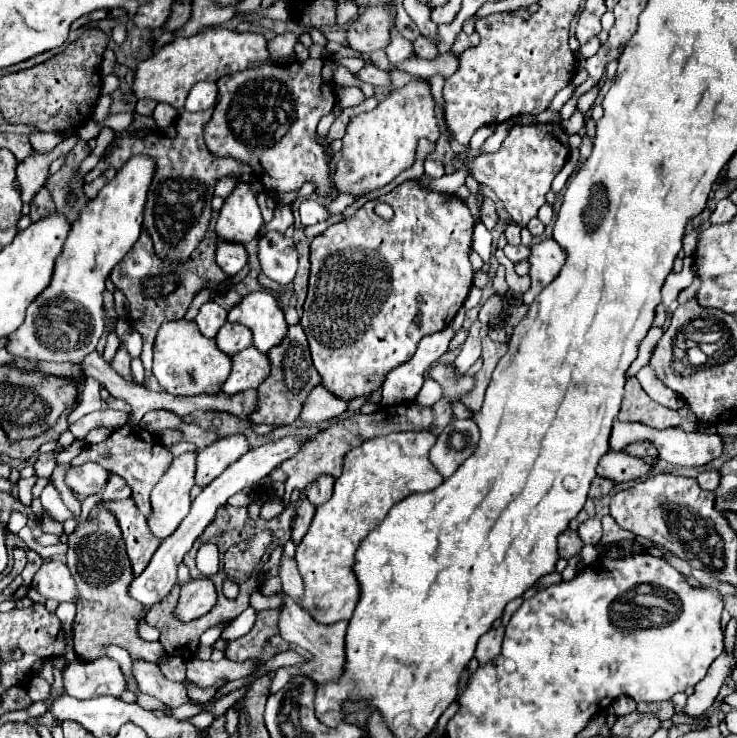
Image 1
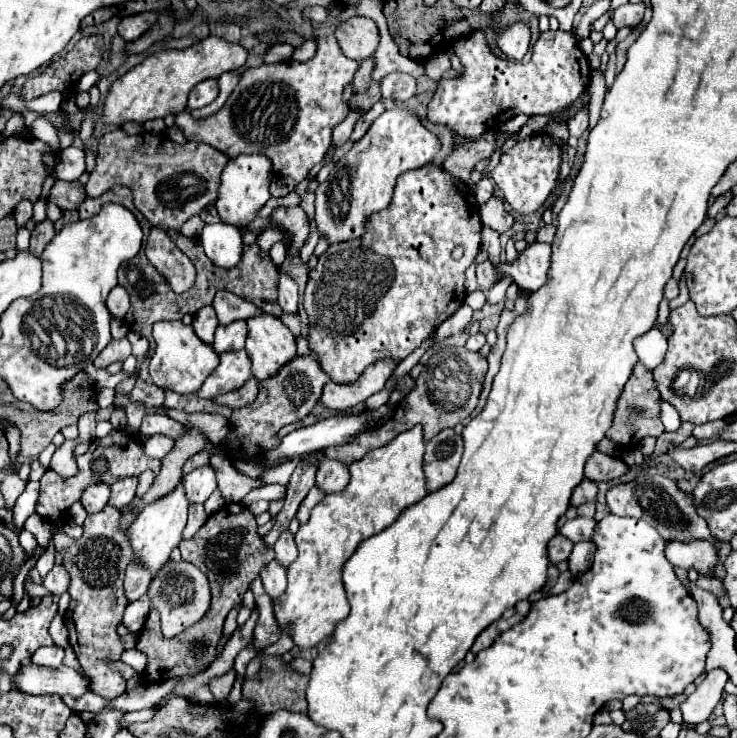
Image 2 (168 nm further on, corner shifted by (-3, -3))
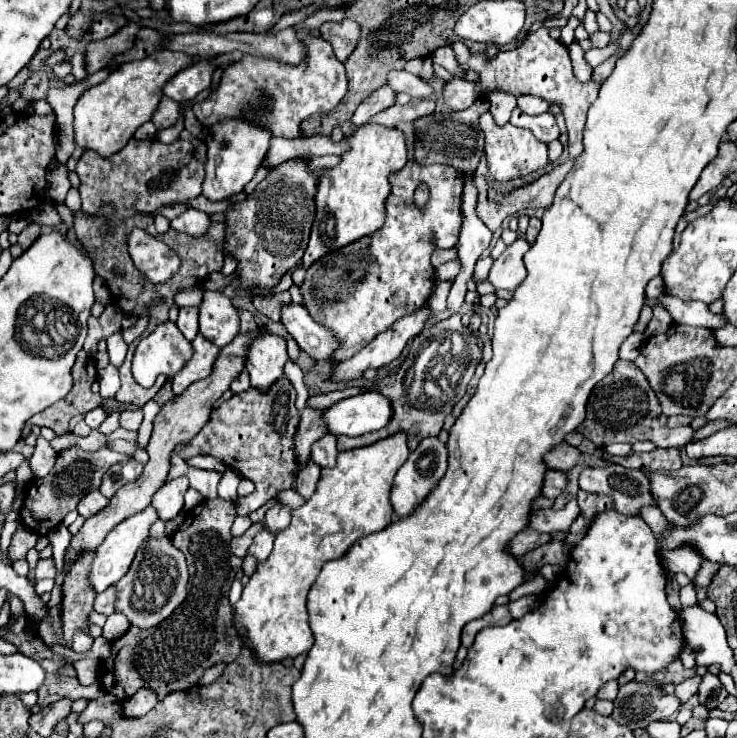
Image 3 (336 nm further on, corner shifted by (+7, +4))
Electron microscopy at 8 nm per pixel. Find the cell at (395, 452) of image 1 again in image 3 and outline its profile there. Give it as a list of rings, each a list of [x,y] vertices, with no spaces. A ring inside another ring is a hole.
[[[398,432],[392,438],[380,440],[366,448],[354,448],[354,450],[340,452],[336,466],[322,468],[316,492],[312,494],[310,500],[306,500],[304,506],[292,510],[290,526],[276,536],[270,558],[266,558],[266,562],[260,562],[256,566],[256,572],[250,576],[248,584],[244,586],[240,600],[234,604],[234,612],[232,612],[234,628],[236,632],[244,628],[242,642],[246,648],[252,650],[258,662],[266,662],[266,664],[282,662],[284,658],[296,658],[298,654],[310,650],[312,632],[308,632],[308,610],[306,610],[308,590],[326,562],[342,558],[358,538],[380,532],[392,522],[394,510],[390,506],[388,496],[390,496],[392,480],[398,468],[402,466],[402,462],[406,462],[408,454],[410,450],[406,446],[406,434]]]

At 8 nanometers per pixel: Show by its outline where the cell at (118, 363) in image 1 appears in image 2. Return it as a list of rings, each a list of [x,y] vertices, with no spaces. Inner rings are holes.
[[[124,337],[124,339],[112,339],[108,343],[108,347],[94,359],[94,365],[104,365],[108,367],[110,363],[114,361],[126,361],[126,357],[132,353],[132,347],[130,347],[130,341]]]

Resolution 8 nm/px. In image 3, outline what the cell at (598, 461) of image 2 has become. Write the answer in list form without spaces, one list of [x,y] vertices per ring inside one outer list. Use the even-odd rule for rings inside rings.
[[[560,442],[558,446],[554,446],[554,450],[544,454],[544,462],[552,470],[570,470],[578,462],[578,456],[580,456],[580,452],[574,446]]]

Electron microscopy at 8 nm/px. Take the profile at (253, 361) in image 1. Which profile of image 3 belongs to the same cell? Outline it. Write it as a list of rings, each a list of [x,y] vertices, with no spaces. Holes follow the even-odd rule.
[[[198,334],[194,338],[192,348],[194,348],[194,354],[192,354],[190,362],[186,362],[186,366],[178,374],[174,374],[174,378],[170,380],[172,392],[176,396],[182,394],[192,382],[206,378],[212,372],[212,366],[218,358],[218,352],[220,352],[220,348],[212,346],[206,338],[202,338],[202,334]]]

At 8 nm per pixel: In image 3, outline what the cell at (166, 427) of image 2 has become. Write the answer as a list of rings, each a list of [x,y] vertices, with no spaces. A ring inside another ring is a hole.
[[[134,410],[134,412],[122,412],[120,414],[120,426],[126,430],[138,430],[142,422],[142,410]]]

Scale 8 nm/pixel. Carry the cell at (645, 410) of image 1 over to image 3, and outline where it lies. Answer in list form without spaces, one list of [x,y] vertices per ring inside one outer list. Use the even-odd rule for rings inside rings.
[[[618,360],[614,364],[614,370],[594,386],[588,398],[586,418],[576,430],[600,448],[612,442],[634,444],[638,440],[650,440],[654,442],[656,448],[670,448],[670,446],[688,444],[696,432],[690,426],[680,426],[680,428],[662,426],[658,418],[660,418],[658,398],[650,388],[650,384],[646,382],[646,378],[640,374],[640,370],[632,362]]]

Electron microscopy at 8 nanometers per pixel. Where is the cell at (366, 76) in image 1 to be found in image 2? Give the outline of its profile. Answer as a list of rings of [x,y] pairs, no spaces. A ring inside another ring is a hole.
[[[390,73],[380,81],[382,97],[406,101],[416,93],[416,79],[408,73]]]

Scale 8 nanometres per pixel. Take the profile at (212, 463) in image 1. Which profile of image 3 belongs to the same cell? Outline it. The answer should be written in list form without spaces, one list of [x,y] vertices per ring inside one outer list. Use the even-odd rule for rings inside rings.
[[[180,476],[174,480],[168,480],[152,498],[154,510],[158,510],[158,518],[168,522],[178,516],[178,512],[184,506],[184,494],[188,490],[188,478]]]

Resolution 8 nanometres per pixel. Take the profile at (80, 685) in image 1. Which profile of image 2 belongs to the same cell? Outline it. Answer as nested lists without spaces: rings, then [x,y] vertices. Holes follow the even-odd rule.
[[[40,665],[20,667],[16,677],[16,687],[30,695],[70,695],[80,697],[90,691],[90,681],[72,667],[52,669]]]

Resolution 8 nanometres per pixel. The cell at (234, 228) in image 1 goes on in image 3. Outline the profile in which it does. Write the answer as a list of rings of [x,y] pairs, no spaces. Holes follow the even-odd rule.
[[[222,120],[216,122],[214,128],[208,128],[206,146],[208,146],[208,162],[206,162],[206,178],[202,184],[202,194],[208,200],[224,200],[232,194],[240,194],[242,188],[254,178],[270,142],[270,132],[262,130],[262,126],[254,126],[254,122],[246,120]]]

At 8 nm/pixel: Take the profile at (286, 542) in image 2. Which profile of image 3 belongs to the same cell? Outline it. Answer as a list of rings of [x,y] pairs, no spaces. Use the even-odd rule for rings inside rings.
[[[276,500],[276,504],[266,510],[266,528],[270,528],[272,532],[284,530],[290,524],[290,518],[292,518],[290,512],[292,510],[288,506],[284,506],[280,500]]]

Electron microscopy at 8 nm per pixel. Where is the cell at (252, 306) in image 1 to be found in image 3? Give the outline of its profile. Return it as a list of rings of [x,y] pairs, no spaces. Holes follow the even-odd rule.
[[[262,330],[258,338],[252,342],[246,358],[246,370],[250,374],[252,388],[268,392],[270,386],[282,376],[286,362],[288,362],[286,342],[280,336]]]

